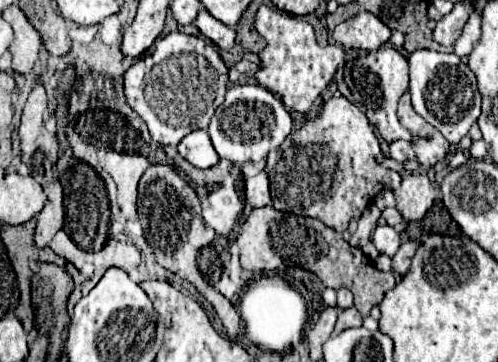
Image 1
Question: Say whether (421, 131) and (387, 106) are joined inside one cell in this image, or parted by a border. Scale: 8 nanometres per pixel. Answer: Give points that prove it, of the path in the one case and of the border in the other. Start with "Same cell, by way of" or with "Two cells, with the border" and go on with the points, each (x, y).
Two cells, with the border (407, 92), (399, 100), (397, 116), (399, 117), (401, 124), (405, 128), (407, 128), (407, 130), (409, 130), (411, 134), (413, 134), (412, 142)

